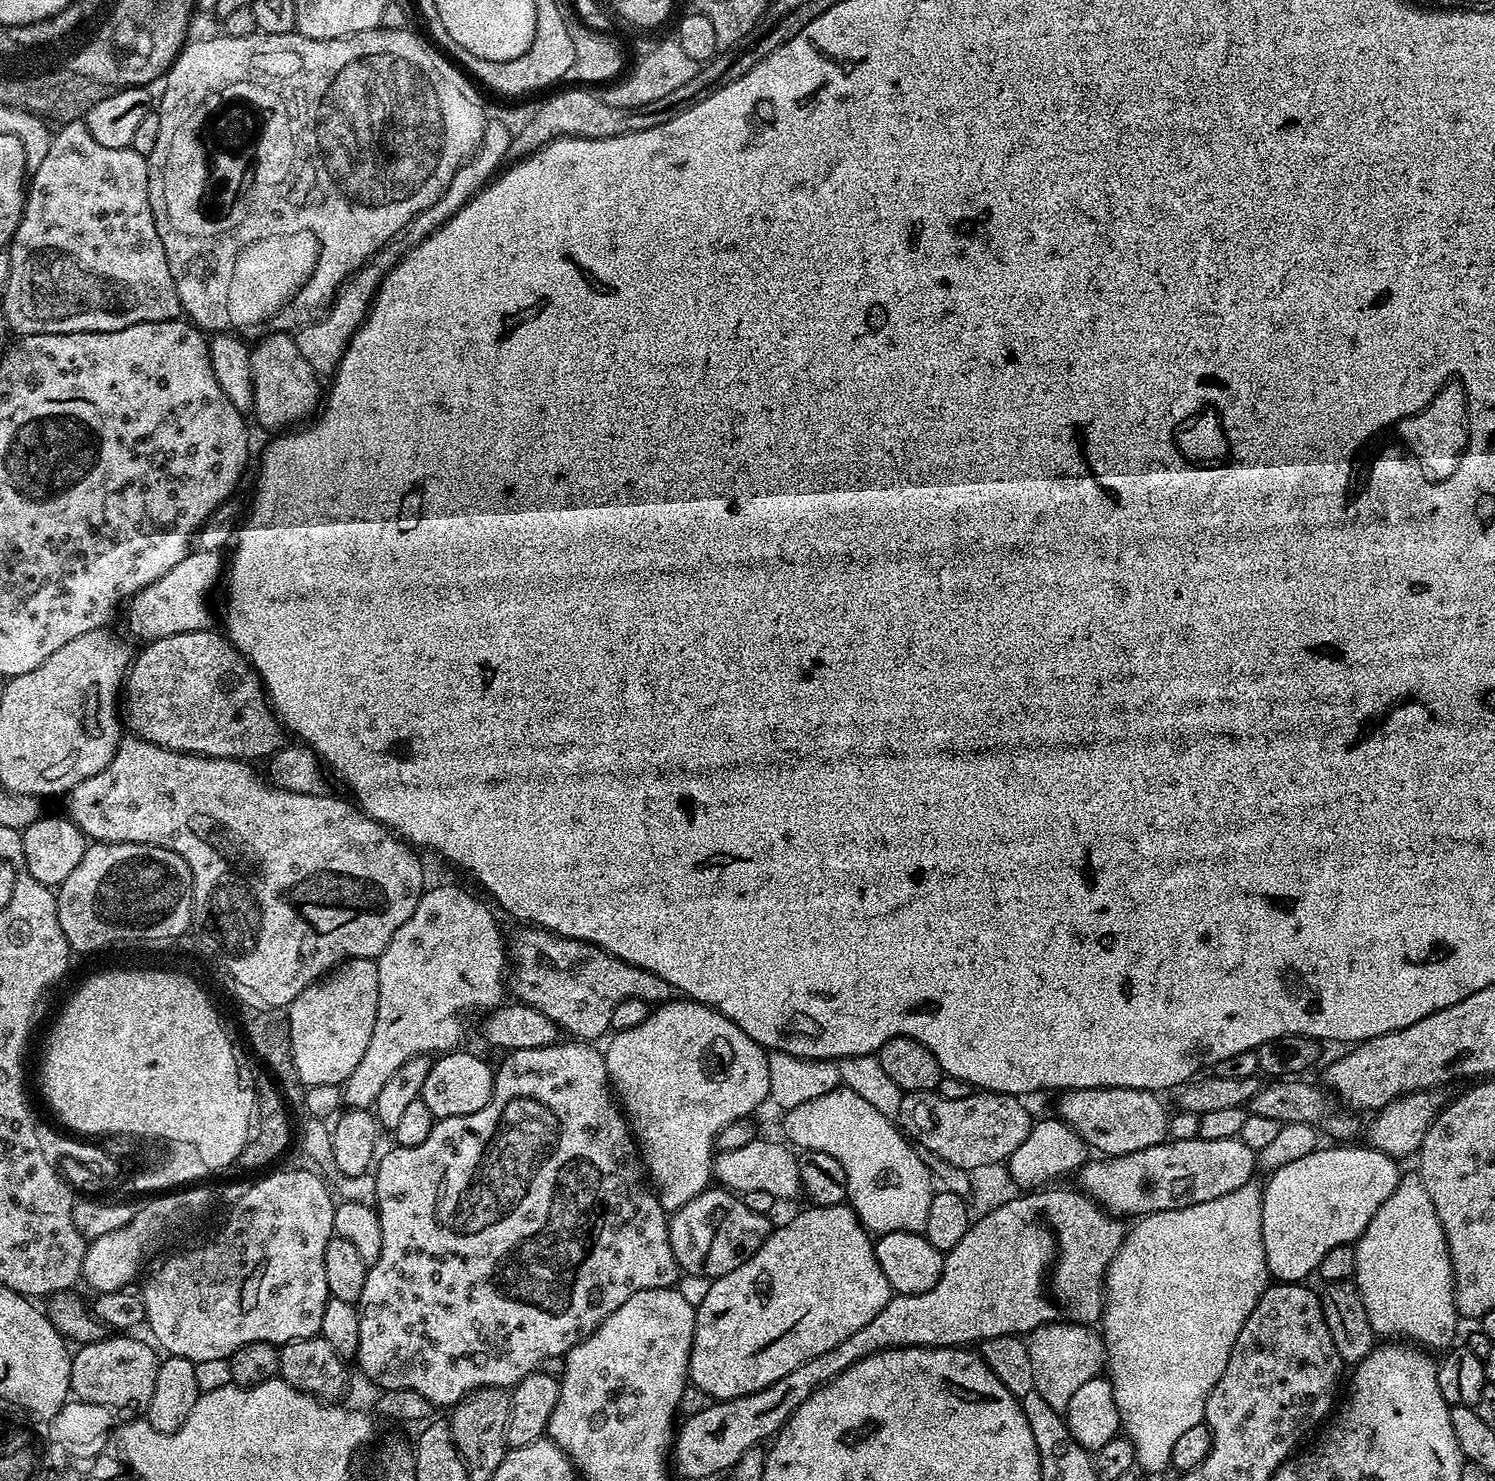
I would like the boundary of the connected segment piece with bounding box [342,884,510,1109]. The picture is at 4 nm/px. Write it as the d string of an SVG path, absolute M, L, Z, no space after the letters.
M456 884L429 887L422 894L414 914L410 914L410 918L394 930L394 938L390 938L386 950L382 950L376 960L378 1004L370 1044L361 1062L354 1066L354 1072L342 1084L342 1100L348 1108L371 1109L382 1086L386 1086L386 1081L392 1077L394 1070L398 1070L398 1066L410 1062L410 1058L415 1056L431 1057L459 1049L460 1039L464 1036L464 1019L471 1012L493 1012L505 1003L506 969L510 957L506 951L506 938L500 934L500 928L492 917L493 909L485 904Z

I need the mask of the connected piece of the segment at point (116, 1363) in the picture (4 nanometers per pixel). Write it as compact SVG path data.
M108 1334L93 1344L79 1345L72 1357L71 1395L83 1404L113 1404L116 1408L124 1408L127 1404L147 1406L150 1394L154 1394L154 1378L160 1360L156 1356L157 1349L147 1339L135 1340L134 1337L132 1334Z

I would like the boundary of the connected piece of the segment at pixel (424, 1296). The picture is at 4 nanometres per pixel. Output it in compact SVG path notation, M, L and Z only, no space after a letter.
M575 1038L567 1039L565 1042L557 1042L550 1047L542 1047L536 1050L514 1050L505 1055L505 1060L501 1062L500 1068L495 1069L494 1079L492 1081L492 1097L482 1110L474 1110L474 1114L465 1116L455 1116L445 1120L437 1119L432 1125L430 1134L426 1137L426 1142L418 1142L418 1146L406 1146L405 1148L394 1146L385 1157L378 1160L374 1168L376 1177L376 1202L375 1210L378 1218L382 1222L382 1254L378 1254L378 1262L370 1265L366 1274L366 1286L362 1286L362 1298L358 1305L360 1321L358 1322L358 1350L354 1357L355 1363L360 1363L360 1372L368 1380L373 1380L380 1390L414 1390L428 1400L432 1406L437 1409L451 1409L459 1400L464 1400L471 1392L476 1392L480 1388L503 1388L511 1390L515 1388L522 1378L526 1378L531 1372L542 1369L543 1363L551 1356L565 1357L580 1341L591 1336L596 1328L630 1294L638 1290L654 1290L655 1288L670 1288L677 1283L676 1279L682 1276L682 1269L679 1262L674 1258L674 1250L670 1246L668 1237L669 1217L666 1215L664 1208L660 1205L660 1200L655 1191L650 1187L646 1179L645 1169L642 1167L642 1161L638 1151L638 1145L630 1131L630 1125L617 1101L614 1099L613 1089L610 1087L608 1071L604 1065L604 1053L595 1043L585 1042Z

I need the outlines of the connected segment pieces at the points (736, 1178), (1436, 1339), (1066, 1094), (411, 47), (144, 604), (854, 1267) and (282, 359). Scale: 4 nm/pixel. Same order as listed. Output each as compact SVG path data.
M755 1138L747 1142L746 1146L721 1151L714 1160L715 1179L725 1189L736 1194L762 1190L773 1196L777 1202L792 1200L796 1195L799 1197L802 1189L798 1178L797 1153L787 1143L777 1140Z
M1401 1175L1398 1186L1384 1207L1384 1300L1368 1300L1366 1314L1372 1331L1380 1338L1403 1338L1425 1350L1444 1350L1456 1336L1456 1293L1452 1282L1452 1259L1448 1243L1438 1222L1434 1202L1426 1194L1426 1186L1419 1175Z
M1070 1088L1059 1093L1056 1104L1059 1119L1069 1124L1084 1139L1089 1149L1098 1151L1105 1157L1125 1156L1150 1146L1158 1146L1169 1139L1168 1122L1170 1112L1164 1109L1161 1097L1154 1092L1134 1090L1133 1088Z
M383 26L333 40L306 38L295 30L286 34L266 34L259 30L252 30L249 36L212 36L209 40L196 41L193 39L180 49L176 55L176 61L163 77L164 93L158 96L160 113L158 142L154 142L154 150L150 150L150 154L146 157L148 161L148 197L150 198L150 210L154 214L154 222L158 230L158 238L162 238L162 250L166 250L170 278L174 278L174 290L178 290L180 307L183 315L197 328L205 333L215 334L231 333L233 330L240 330L238 328L256 328L259 324L272 324L268 326L279 326L284 330L299 330L305 324L312 324L328 311L328 306L335 300L340 284L350 273L361 268L376 251L382 246L386 246L386 242L390 242L390 238L394 238L394 234L398 234L398 230L405 228L410 222L410 218L414 218L414 214L422 214L422 210L426 210L426 206L434 206L434 202L438 202L438 198L442 198L446 186L450 186L450 178L454 178L454 174L458 174L460 167L478 150L478 146L482 142L486 115L484 116L484 100L476 93L477 85L475 83L472 85L460 73L463 71L451 59L440 60L441 53L423 35L421 36L415 36L408 28L385 28Z
M189 551L188 556L182 558L182 562L178 562L178 566L170 569L170 574L162 574L162 578L158 578L158 582L150 582L150 586L146 586L142 591L136 593L126 604L129 634L137 636L140 642L151 642L158 638L170 638L170 634L186 634L203 628L211 629L213 627L212 612L208 609L208 595L211 594L212 587L219 580L221 583L222 580L220 557L222 556L219 551Z
M847 1203L825 1208L808 1206L805 1212L798 1213L793 1220L786 1221L781 1228L773 1227L769 1231L766 1242L749 1260L742 1262L742 1266L738 1266L738 1270L730 1270L730 1274L715 1277L709 1284L712 1285L705 1290L700 1304L698 1300L695 1305L696 1325L692 1339L692 1353L688 1363L688 1375L691 1387L693 1389L696 1387L698 1391L712 1396L708 1398L713 1401L742 1398L746 1394L754 1394L758 1390L786 1378L786 1374L790 1374L790 1370L802 1366L802 1362L810 1362L810 1358L818 1358L818 1354L826 1354L826 1350L834 1350L834 1346L838 1346L838 1342L846 1342L846 1338L850 1338L850 1334L862 1330L862 1326L866 1326L866 1322L870 1322L870 1318L874 1318L878 1314L878 1310L882 1310L882 1306L886 1306L886 1302L894 1295L890 1282L886 1282L886 1274L882 1274L882 1266L878 1266L873 1237L868 1229L860 1223L855 1210Z
M272 330L269 332L272 333L265 340L258 341L256 346L254 344L251 349L252 412L262 427L276 428L272 430L288 430L307 421L321 407L321 377L312 369L310 362L306 362L306 358L302 358L302 350L298 350L295 339L287 331Z

